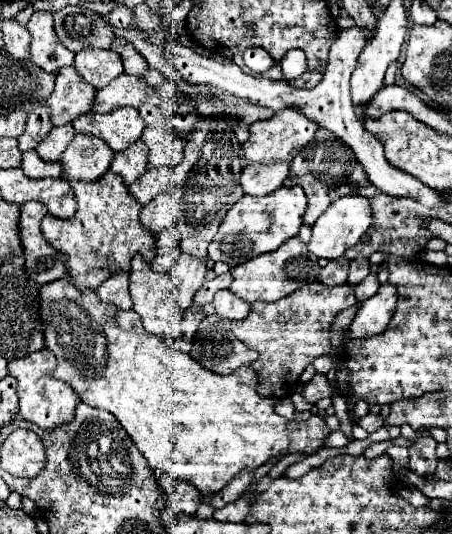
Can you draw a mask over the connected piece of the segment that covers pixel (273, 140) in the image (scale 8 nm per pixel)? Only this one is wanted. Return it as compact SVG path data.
M297 107L281 109L277 111L271 119L265 121L255 121L249 131L251 137L243 145L243 155L251 163L269 163L269 161L291 161L307 143L313 141L315 131L321 127L315 121L309 121Z

